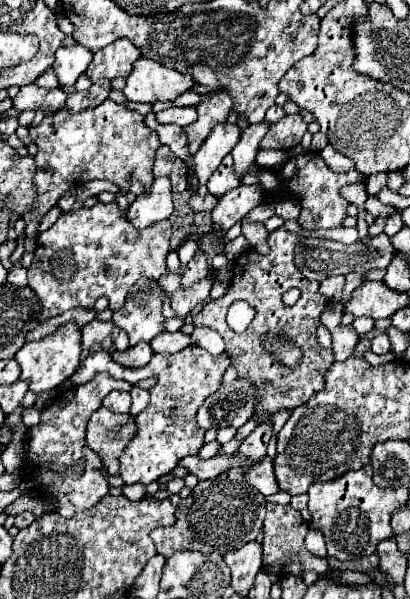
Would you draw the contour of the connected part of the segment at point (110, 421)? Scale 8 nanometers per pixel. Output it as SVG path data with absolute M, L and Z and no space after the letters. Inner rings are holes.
M100 407L92 413L86 429L86 443L108 467L110 475L118 473L118 457L136 433L134 419L130 415L112 413L106 407Z

